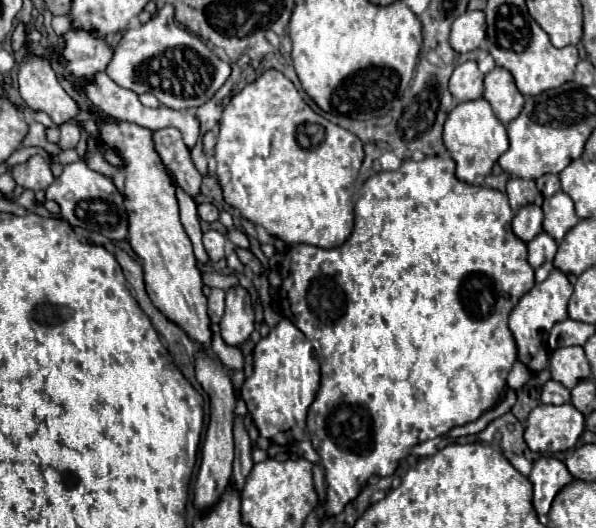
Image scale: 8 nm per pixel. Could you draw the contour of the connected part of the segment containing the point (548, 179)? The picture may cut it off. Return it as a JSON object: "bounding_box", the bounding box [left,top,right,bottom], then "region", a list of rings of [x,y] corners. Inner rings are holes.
{"bounding_box":[537,174,561,198],"region":[[[543,174],[539,180],[537,180],[537,186],[541,190],[541,194],[545,198],[551,198],[551,194],[559,192],[561,190],[561,184],[559,184],[559,176],[557,174]]]}

